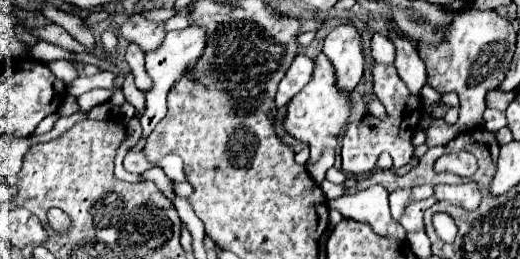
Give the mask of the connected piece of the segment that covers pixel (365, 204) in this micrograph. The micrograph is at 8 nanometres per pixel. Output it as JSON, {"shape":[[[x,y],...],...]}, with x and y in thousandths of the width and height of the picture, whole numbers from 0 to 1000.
{"shape":[[[715,714],[681,753],[642,768],[635,776],[635,799],[654,815],[669,846],[708,861],[719,884],[719,900],[735,915],[750,915],[765,938],[781,931],[777,876],[750,830],[746,737],[735,714]]]}

